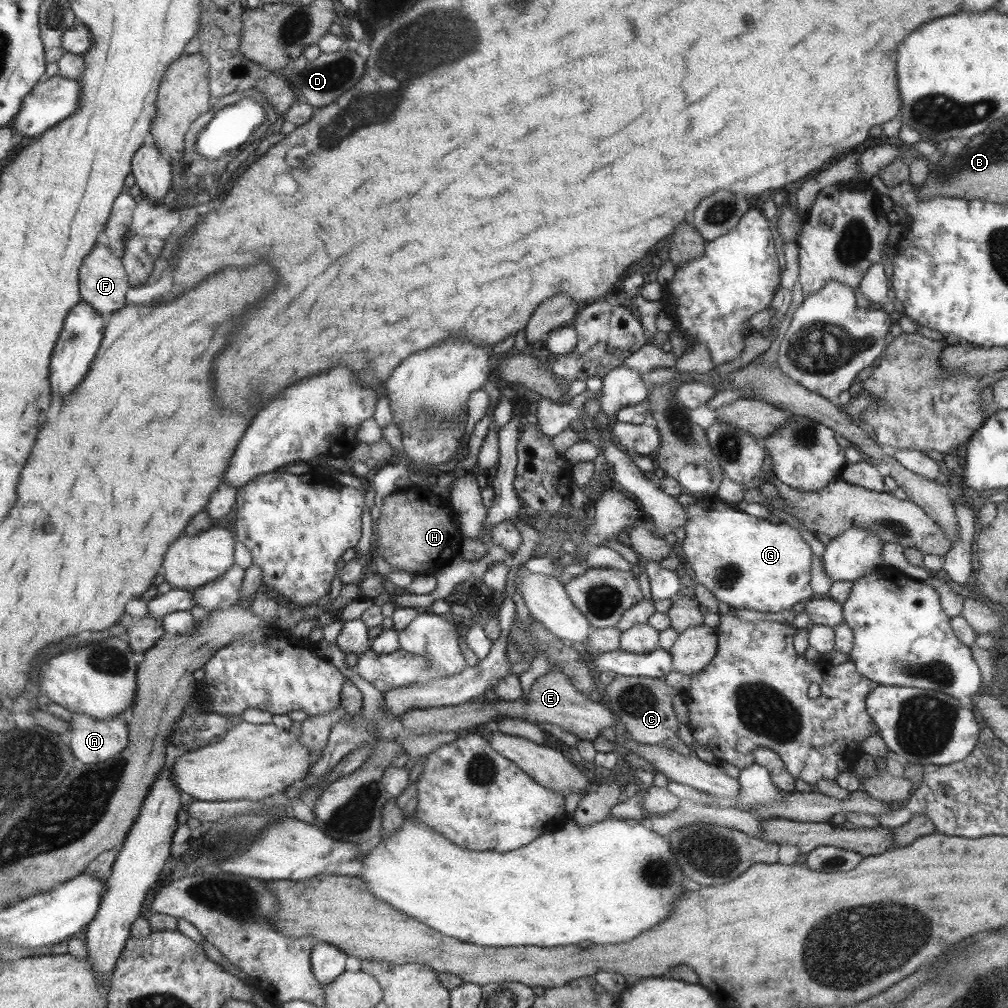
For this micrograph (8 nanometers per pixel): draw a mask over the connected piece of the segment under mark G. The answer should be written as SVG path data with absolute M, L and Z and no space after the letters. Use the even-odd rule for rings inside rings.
M708 494L699 496L695 503L685 505L684 508L687 523L684 525L685 538L678 548L679 559L690 571L695 584L707 588L719 603L725 603L733 609L779 612L791 609L795 602L809 599L811 588L807 582L811 578L811 550L794 528L783 522L773 524L766 519L747 515L735 505L727 506L716 496ZM791 576L795 576L793 582L789 580Z

